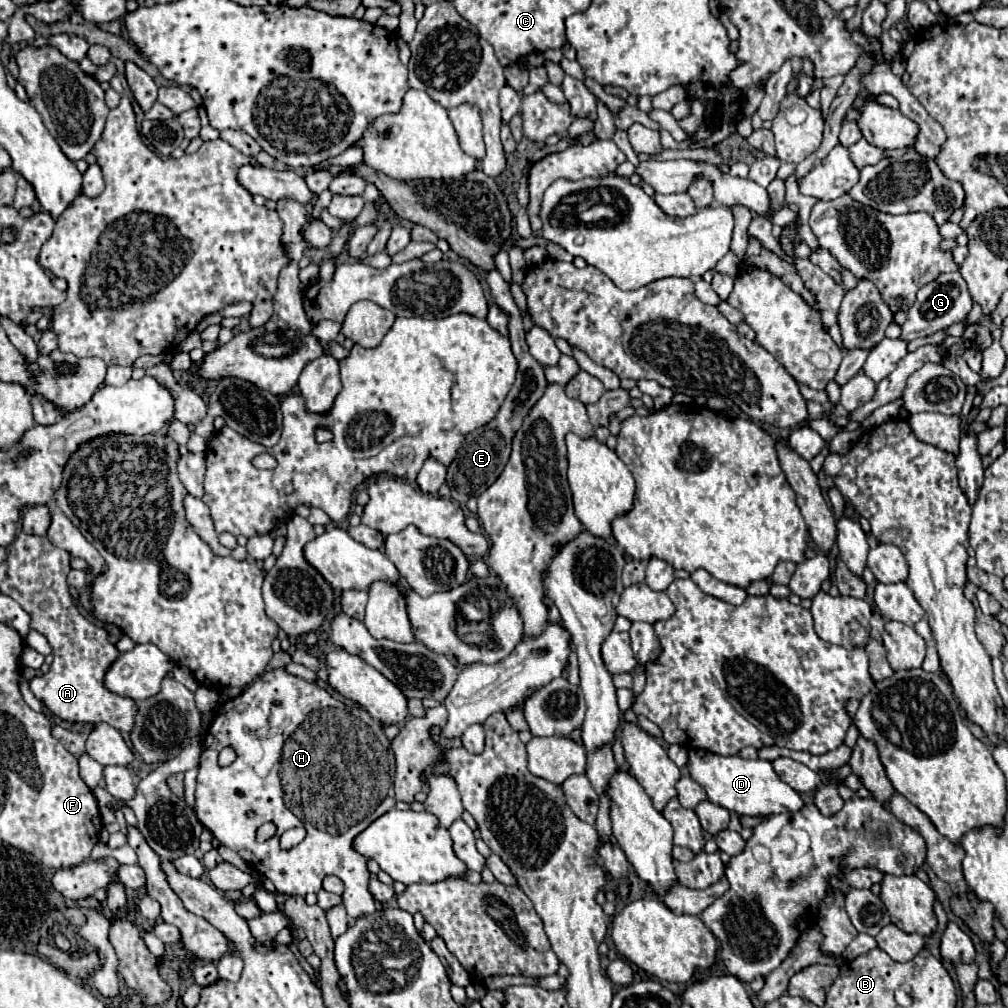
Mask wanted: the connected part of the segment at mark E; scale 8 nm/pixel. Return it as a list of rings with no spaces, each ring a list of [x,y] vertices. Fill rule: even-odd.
[[[497,270],[487,274],[487,284],[491,288],[491,296],[493,300],[509,314],[509,338],[511,338],[511,346],[513,346],[513,354],[519,362],[519,370],[517,370],[517,378],[515,384],[511,386],[505,402],[501,404],[497,416],[483,428],[467,434],[465,442],[459,448],[457,458],[451,462],[449,472],[447,472],[447,484],[451,488],[451,498],[459,504],[465,504],[471,496],[481,496],[503,472],[507,460],[509,460],[509,452],[511,452],[511,442],[515,432],[523,426],[523,420],[529,416],[531,408],[541,400],[545,388],[547,388],[547,380],[545,380],[545,372],[543,366],[539,366],[539,362],[535,362],[535,358],[531,358],[527,342],[525,342],[525,328],[523,328],[523,316],[521,310],[517,308],[511,292],[509,292],[509,284],[501,278],[501,274]]]

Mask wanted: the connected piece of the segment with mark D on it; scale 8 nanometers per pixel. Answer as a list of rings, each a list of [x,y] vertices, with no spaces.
[[[691,750],[689,776],[701,784],[713,804],[721,804],[729,812],[737,812],[741,816],[769,816],[779,812],[799,812],[805,804],[801,796],[785,784],[773,770],[767,760],[743,760],[737,756],[719,756],[705,750]]]

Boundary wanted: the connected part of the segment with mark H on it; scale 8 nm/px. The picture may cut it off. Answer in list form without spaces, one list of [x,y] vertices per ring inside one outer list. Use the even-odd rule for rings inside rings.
[[[277,668],[255,678],[237,698],[227,700],[217,708],[217,716],[203,740],[203,754],[197,774],[195,814],[199,822],[209,828],[223,846],[235,850],[249,866],[269,878],[281,894],[305,896],[317,893],[321,890],[325,876],[333,874],[341,878],[345,882],[343,906],[347,908],[349,922],[355,922],[367,914],[375,914],[377,908],[367,888],[367,858],[353,848],[353,840],[373,820],[395,806],[393,774],[395,758],[391,752],[391,742],[365,710],[357,706],[349,708],[331,698],[317,684],[291,676],[283,668]],[[275,700],[279,700],[281,706],[275,706]],[[233,742],[237,750],[235,762],[219,768],[217,754],[227,746],[233,748]],[[261,822],[273,822],[277,826],[277,834],[263,844],[255,840],[255,832]],[[295,826],[303,826],[307,830],[307,836],[299,846],[283,852],[279,848],[279,836]]]

